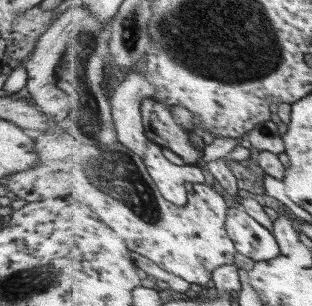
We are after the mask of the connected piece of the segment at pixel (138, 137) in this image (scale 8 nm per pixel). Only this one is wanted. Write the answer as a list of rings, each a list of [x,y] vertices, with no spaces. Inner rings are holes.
[[[132,70],[118,85],[112,95],[112,114],[116,123],[120,144],[144,157],[152,142],[145,132],[139,114],[143,100],[152,98],[157,88],[144,73]]]

